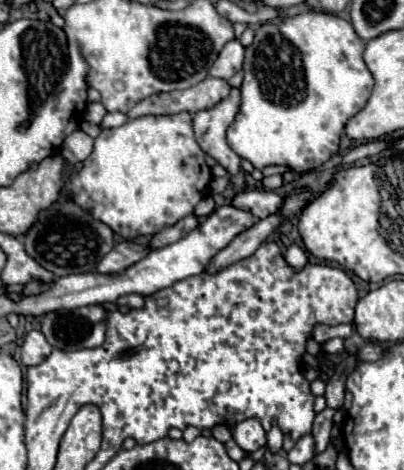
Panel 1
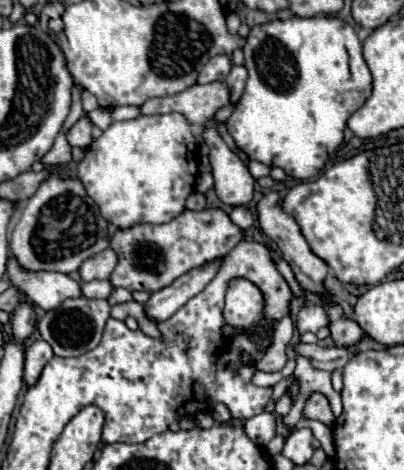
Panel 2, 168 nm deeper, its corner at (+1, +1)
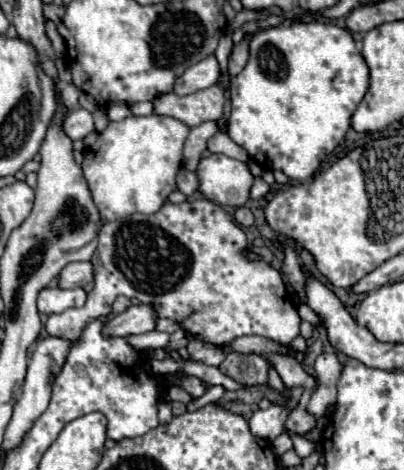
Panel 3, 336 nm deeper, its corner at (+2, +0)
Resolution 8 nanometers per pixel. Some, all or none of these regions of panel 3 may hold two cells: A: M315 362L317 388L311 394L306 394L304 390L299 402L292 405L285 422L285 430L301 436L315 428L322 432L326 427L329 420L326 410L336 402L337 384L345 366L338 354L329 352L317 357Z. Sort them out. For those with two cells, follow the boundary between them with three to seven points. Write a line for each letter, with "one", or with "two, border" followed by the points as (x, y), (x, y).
A: two, border (311, 394), (305, 408), (315, 416), (316, 427)

